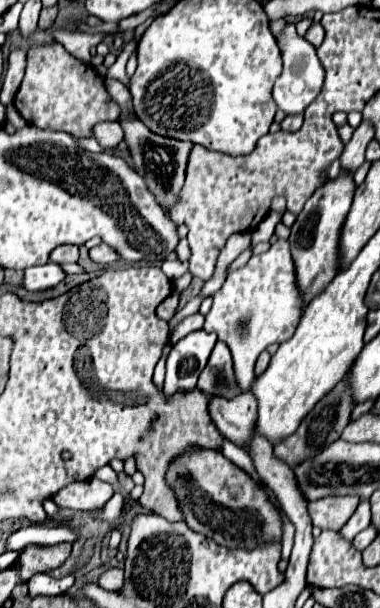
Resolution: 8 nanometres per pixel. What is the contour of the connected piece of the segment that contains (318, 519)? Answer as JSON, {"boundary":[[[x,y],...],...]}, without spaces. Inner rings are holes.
{"boundary":[[[330,495],[318,501],[312,501],[308,505],[308,515],[314,527],[340,531],[346,525],[346,521],[354,515],[358,503],[360,503],[358,495],[344,495],[344,497]]]}

